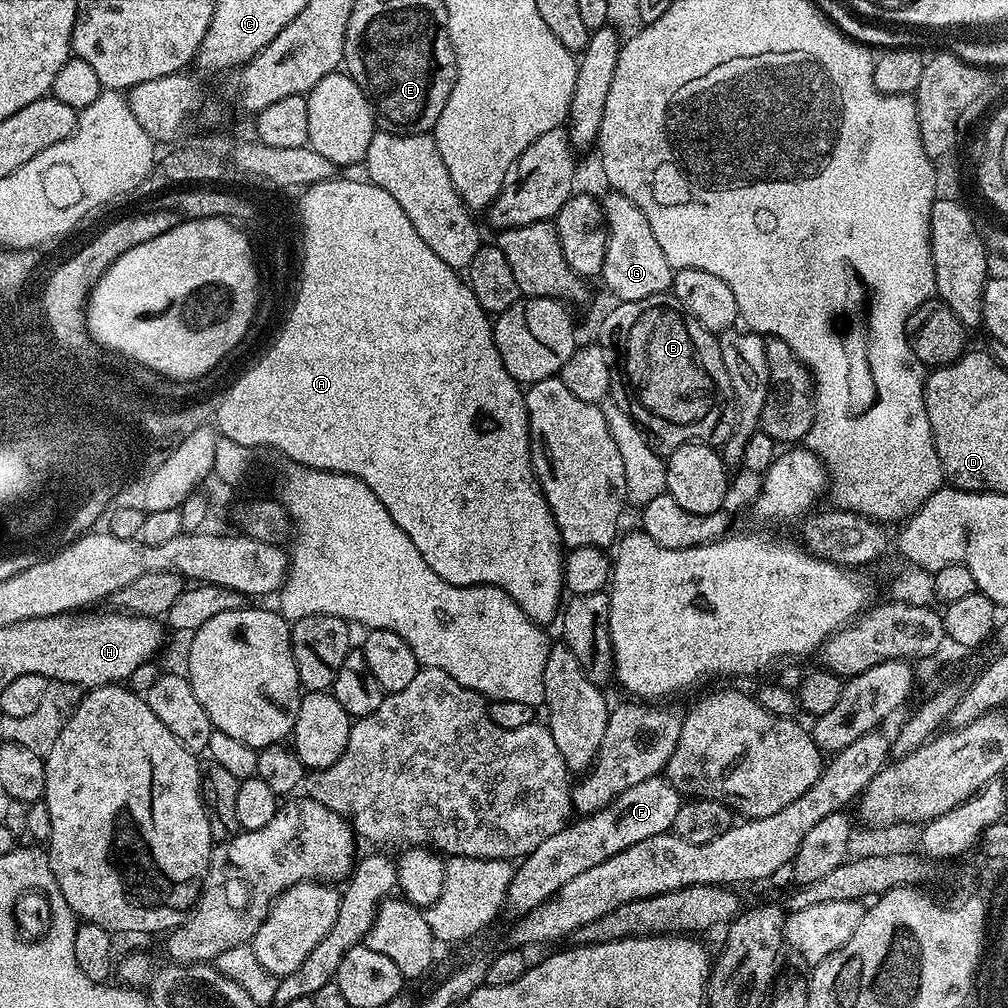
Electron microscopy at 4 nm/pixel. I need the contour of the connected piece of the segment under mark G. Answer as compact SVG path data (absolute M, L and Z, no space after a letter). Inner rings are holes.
M608 190L605 193L602 196L606 225L602 281L620 302L665 295L671 289L674 270L670 262L666 262L662 246L658 246L658 238L654 238L654 230L650 230L646 214L642 214L642 210L638 210L638 206L634 206L634 202L621 192Z

